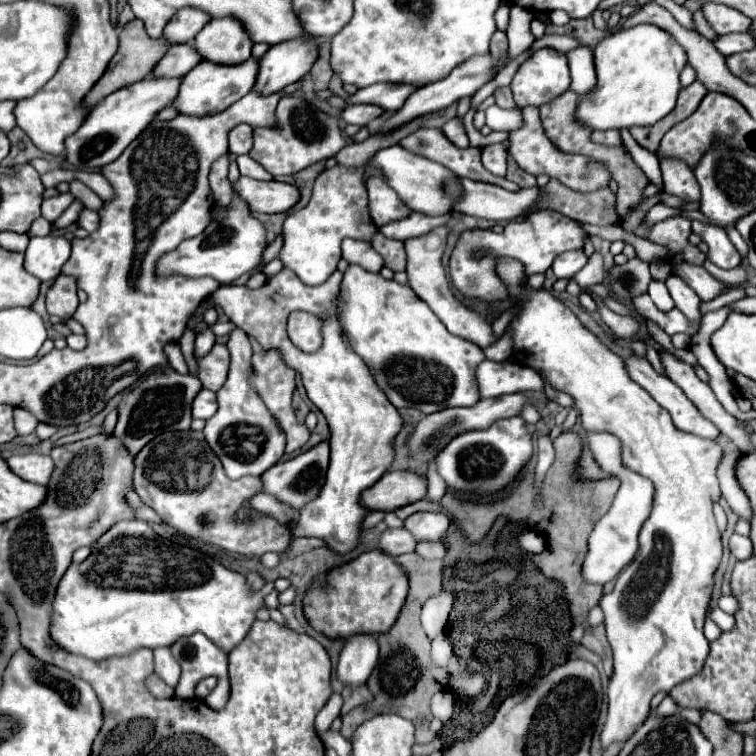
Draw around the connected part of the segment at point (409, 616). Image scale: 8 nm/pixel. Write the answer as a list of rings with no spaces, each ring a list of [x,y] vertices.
[[[416,552],[412,554],[402,554],[396,558],[400,566],[406,568],[408,578],[410,578],[410,592],[406,598],[406,604],[396,620],[396,624],[386,632],[378,636],[380,644],[380,658],[376,668],[372,670],[370,678],[366,680],[368,690],[372,692],[372,700],[368,704],[356,706],[350,710],[346,716],[342,716],[342,736],[346,740],[352,738],[352,732],[366,720],[384,714],[384,712],[394,712],[398,716],[404,716],[414,722],[416,726],[416,744],[428,744],[432,742],[430,734],[430,698],[440,692],[440,690],[456,690],[458,694],[466,696],[468,700],[474,700],[480,696],[486,688],[486,678],[484,674],[478,672],[466,672],[464,666],[460,664],[460,658],[452,658],[446,668],[440,668],[432,662],[430,658],[430,640],[426,632],[422,630],[420,624],[420,608],[422,604],[432,596],[432,592],[438,592],[442,588],[442,570],[440,564],[424,564],[424,558],[418,558]]]

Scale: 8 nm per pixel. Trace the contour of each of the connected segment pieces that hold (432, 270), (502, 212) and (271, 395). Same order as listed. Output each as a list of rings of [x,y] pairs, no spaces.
[[[440,226],[440,228],[434,228],[432,232],[428,232],[428,234],[408,238],[404,242],[406,256],[408,256],[408,266],[406,266],[408,284],[418,294],[418,298],[422,298],[432,308],[432,312],[446,324],[446,328],[452,334],[456,334],[456,336],[460,336],[464,340],[476,342],[480,348],[488,348],[498,340],[494,336],[494,332],[492,332],[492,326],[486,320],[482,320],[476,312],[468,310],[454,296],[454,292],[452,292],[450,284],[448,284],[448,276],[446,276],[446,270],[442,266],[442,254],[444,254],[444,248],[446,248],[446,238],[448,238],[448,228]]]
[[[458,178],[458,182],[462,186],[462,194],[454,202],[452,210],[494,222],[514,220],[516,216],[526,212],[538,200],[540,194],[540,188],[524,188],[518,192],[508,192],[500,186],[488,182],[476,182],[470,178]]]
[[[266,350],[266,352],[255,353],[252,356],[252,384],[262,396],[266,408],[274,414],[274,418],[280,422],[280,428],[286,432],[286,450],[300,450],[308,440],[308,428],[304,424],[296,422],[294,410],[292,410],[292,394],[296,390],[296,372],[286,366],[282,360],[282,354],[278,350]]]

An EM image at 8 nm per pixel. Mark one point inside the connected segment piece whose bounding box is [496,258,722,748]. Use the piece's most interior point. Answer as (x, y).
(654, 617)

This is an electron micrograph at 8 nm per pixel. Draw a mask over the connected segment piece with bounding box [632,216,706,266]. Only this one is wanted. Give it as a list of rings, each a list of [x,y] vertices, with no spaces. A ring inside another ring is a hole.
[[[672,216],[662,222],[656,222],[652,228],[642,226],[642,222],[640,222],[632,232],[644,240],[664,246],[672,256],[682,254],[684,262],[702,266],[706,260],[706,256],[696,246],[692,246],[688,240],[692,234],[692,220],[688,220],[688,218]]]

